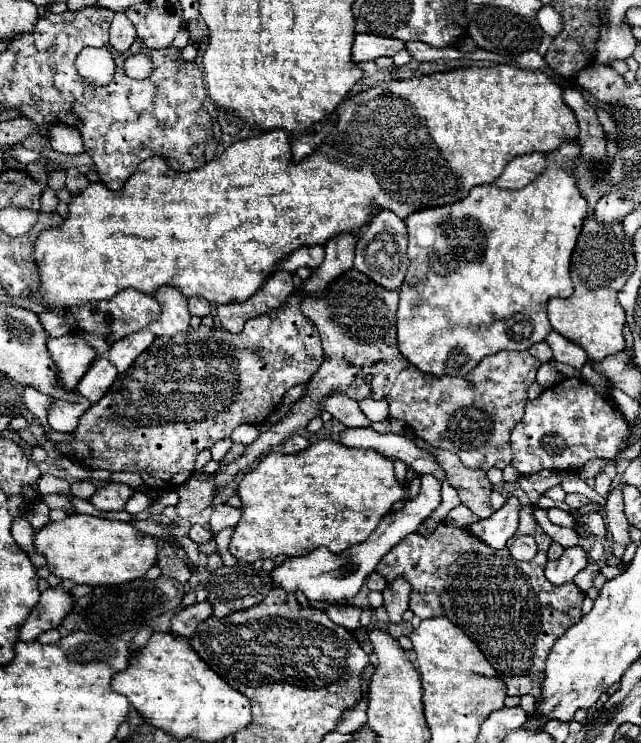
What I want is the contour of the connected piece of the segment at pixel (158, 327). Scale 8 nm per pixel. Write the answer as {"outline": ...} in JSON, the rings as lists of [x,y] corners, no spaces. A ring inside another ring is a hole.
{"outline":[[[162,285],[156,289],[154,299],[160,303],[160,317],[148,325],[156,335],[176,335],[188,329],[190,313],[186,309],[186,297],[174,285]]]}

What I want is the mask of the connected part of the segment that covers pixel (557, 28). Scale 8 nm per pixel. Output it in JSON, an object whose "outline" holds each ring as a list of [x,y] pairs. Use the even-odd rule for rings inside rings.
{"outline":[[[544,7],[538,11],[538,23],[546,35],[556,37],[562,31],[562,17],[560,15],[544,15]]]}

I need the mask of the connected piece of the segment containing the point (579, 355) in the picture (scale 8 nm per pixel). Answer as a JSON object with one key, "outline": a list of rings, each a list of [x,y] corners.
{"outline":[[[552,331],[552,333],[546,337],[546,341],[548,341],[548,345],[552,347],[556,361],[568,363],[568,365],[572,365],[572,367],[576,367],[576,369],[582,369],[582,367],[586,365],[588,357],[586,357],[586,351],[584,351],[580,345],[568,341],[566,337],[562,337],[562,335],[556,333],[556,331]]]}

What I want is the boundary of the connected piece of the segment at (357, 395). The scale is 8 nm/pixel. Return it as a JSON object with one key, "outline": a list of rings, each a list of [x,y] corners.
{"outline":[[[350,269],[344,277],[334,281],[322,299],[306,297],[302,301],[302,311],[306,317],[314,321],[324,345],[324,363],[310,379],[310,393],[296,401],[290,413],[278,421],[268,433],[262,433],[254,443],[246,447],[246,451],[234,459],[232,463],[222,465],[222,469],[214,477],[214,495],[224,489],[238,473],[250,467],[258,457],[262,457],[274,445],[286,441],[292,433],[302,431],[308,421],[320,415],[318,401],[332,391],[342,391],[348,397],[360,401],[366,397],[384,399],[390,391],[390,381],[396,381],[398,373],[406,369],[410,363],[398,353],[396,343],[396,307],[398,307],[398,293],[388,293],[386,289],[378,289],[368,277],[362,277],[356,269]]]}

